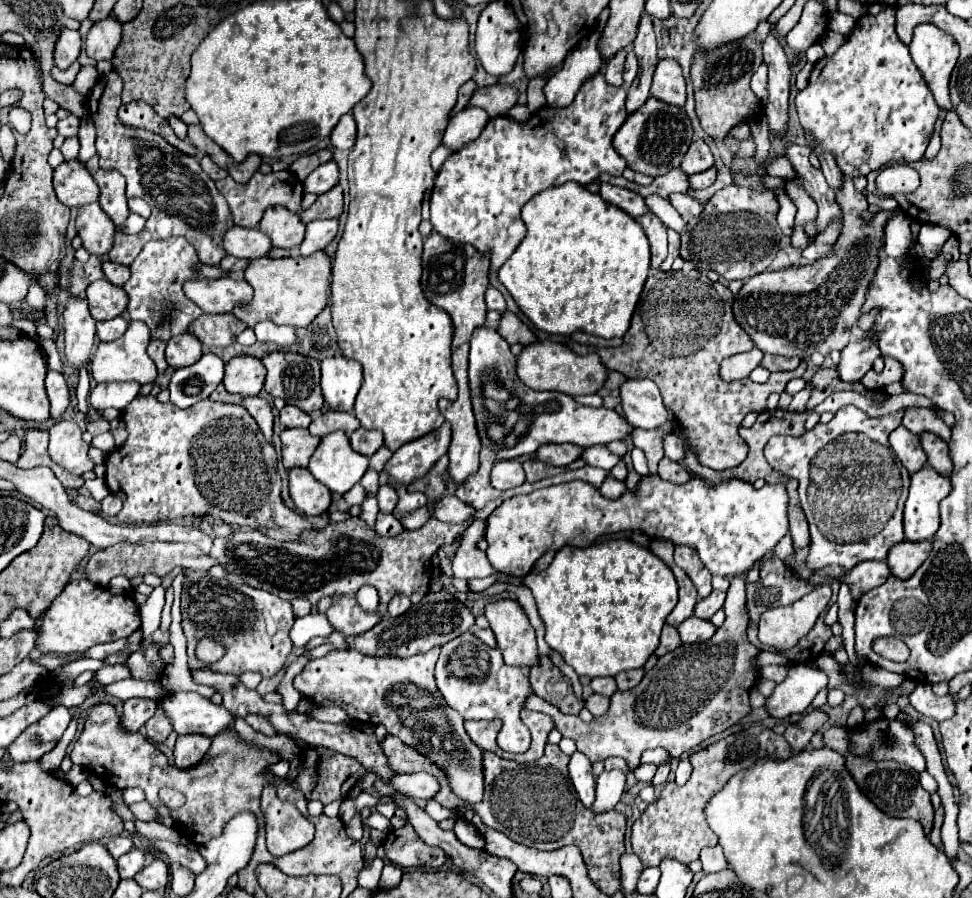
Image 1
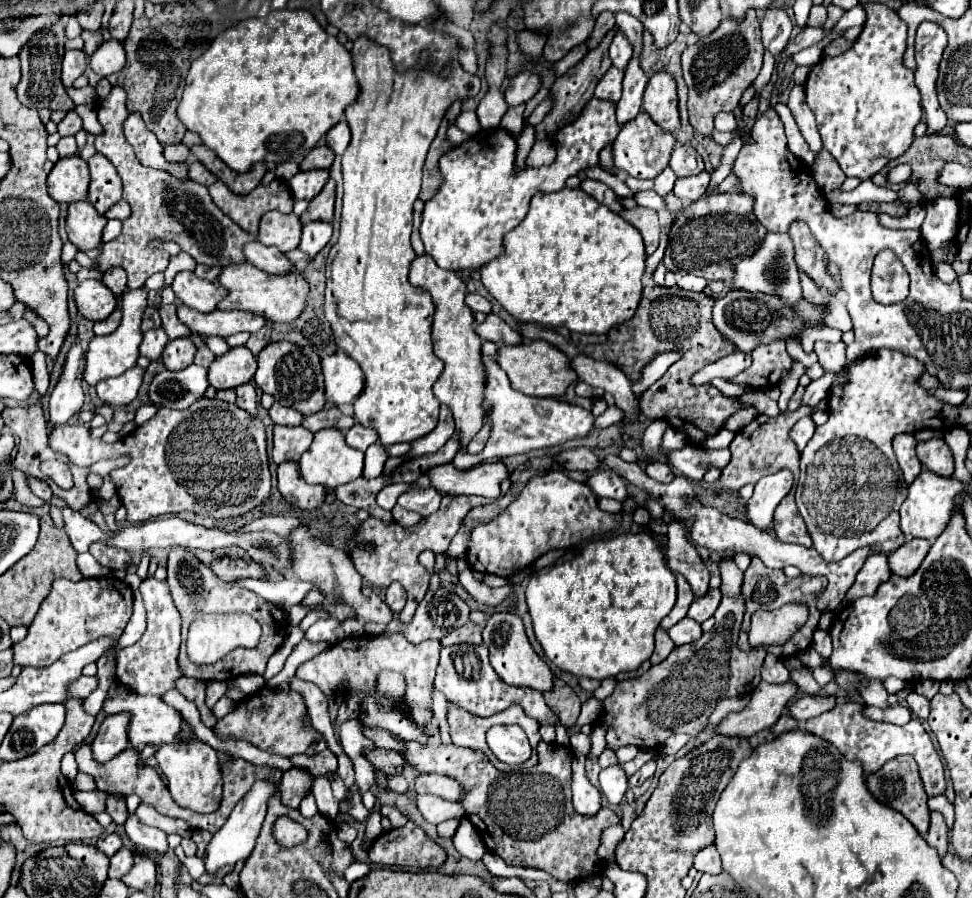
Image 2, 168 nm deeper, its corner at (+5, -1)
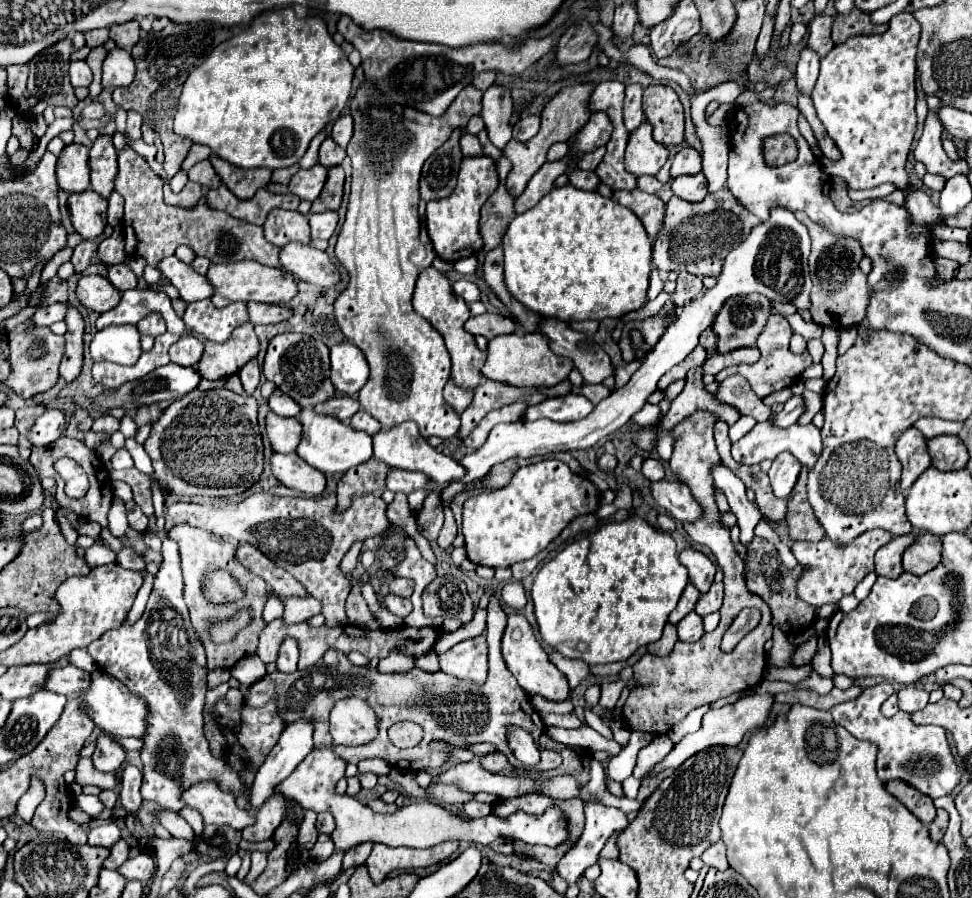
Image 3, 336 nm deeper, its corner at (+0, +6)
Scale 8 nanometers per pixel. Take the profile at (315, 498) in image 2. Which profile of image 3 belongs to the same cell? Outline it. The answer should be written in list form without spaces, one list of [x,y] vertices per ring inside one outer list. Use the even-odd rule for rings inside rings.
[[[274,453],[272,471],[282,485],[296,489],[300,493],[306,493],[308,497],[322,495],[326,489],[324,473],[320,473],[314,467],[310,467],[308,463],[304,463],[304,459],[300,459],[296,453],[288,453],[288,455]]]

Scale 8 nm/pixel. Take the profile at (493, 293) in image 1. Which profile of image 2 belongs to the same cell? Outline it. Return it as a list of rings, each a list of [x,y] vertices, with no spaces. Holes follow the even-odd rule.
[[[467,294],[467,296],[465,296],[465,304],[467,304],[473,312],[485,312],[485,314],[491,312],[491,302],[485,300],[485,298],[479,296],[479,294]]]

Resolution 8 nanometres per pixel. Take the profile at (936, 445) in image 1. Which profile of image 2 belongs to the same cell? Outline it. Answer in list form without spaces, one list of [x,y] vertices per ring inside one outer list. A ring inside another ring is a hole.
[[[943,438],[917,444],[917,458],[923,466],[939,476],[953,476],[953,454]]]

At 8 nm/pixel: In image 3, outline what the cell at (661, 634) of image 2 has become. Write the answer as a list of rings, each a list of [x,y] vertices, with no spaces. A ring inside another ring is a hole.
[[[666,623],[666,627],[664,627],[664,635],[660,637],[660,641],[656,641],[656,643],[650,643],[650,645],[648,645],[648,653],[658,655],[658,657],[666,657],[666,655],[670,655],[670,653],[672,653],[672,649],[674,649],[676,641],[678,641],[676,627],[674,627],[672,623]]]

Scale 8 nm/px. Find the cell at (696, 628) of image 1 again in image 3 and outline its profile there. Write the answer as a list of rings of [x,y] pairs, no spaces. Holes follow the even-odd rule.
[[[692,611],[688,613],[680,623],[678,623],[678,637],[682,641],[698,641],[704,635],[704,627],[702,627],[702,617]]]

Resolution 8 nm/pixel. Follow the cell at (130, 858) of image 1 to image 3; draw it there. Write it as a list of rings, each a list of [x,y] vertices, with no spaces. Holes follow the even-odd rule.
[[[120,839],[112,849],[110,849],[110,855],[108,859],[104,861],[104,867],[106,869],[118,869],[122,863],[126,863],[130,859],[130,847],[124,839]]]

